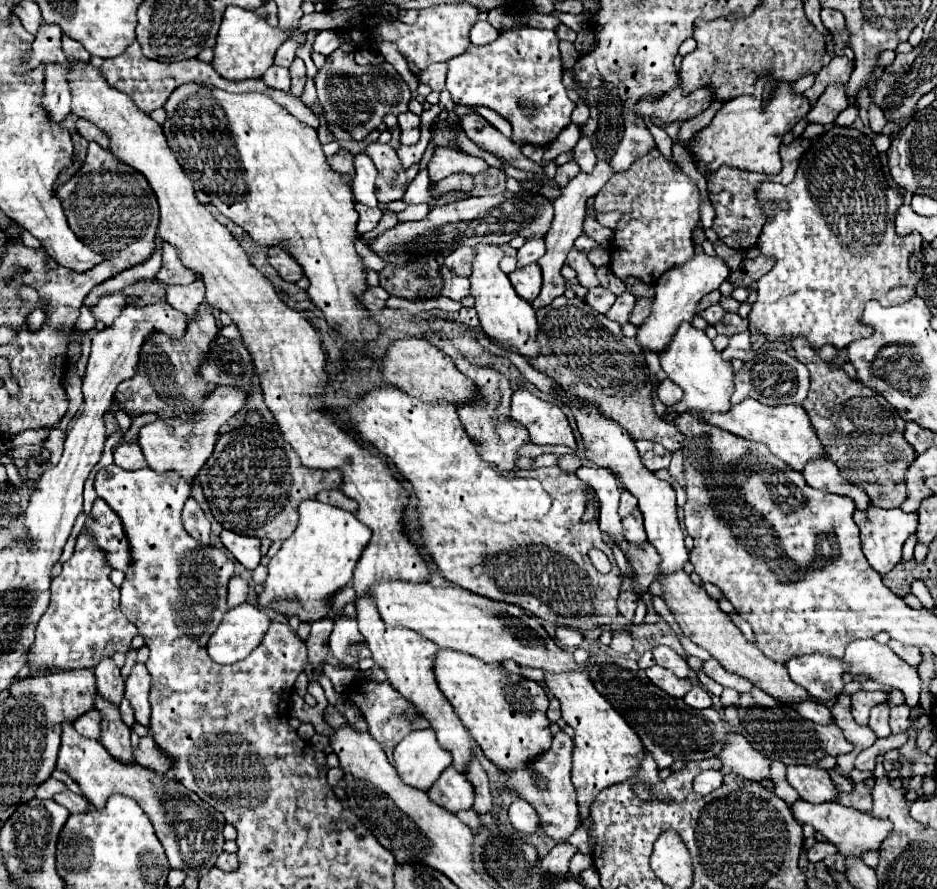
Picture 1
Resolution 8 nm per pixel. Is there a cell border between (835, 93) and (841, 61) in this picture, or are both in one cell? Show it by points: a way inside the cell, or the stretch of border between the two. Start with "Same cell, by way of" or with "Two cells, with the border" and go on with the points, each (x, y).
Two cells, with the border (812, 105), (814, 105), (818, 101), (818, 98), (820, 98), (822, 92), (824, 92), (824, 90), (830, 84), (842, 83), (846, 85)

